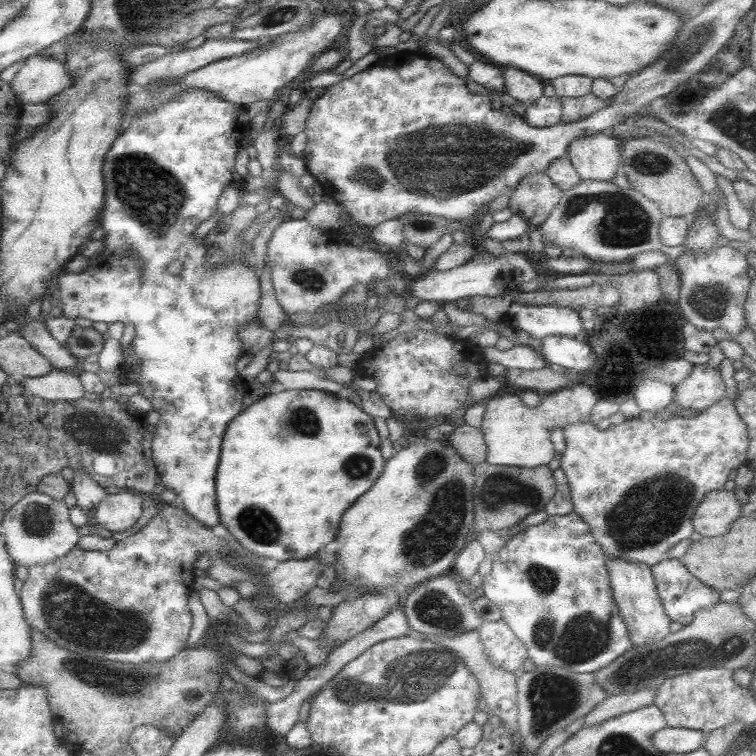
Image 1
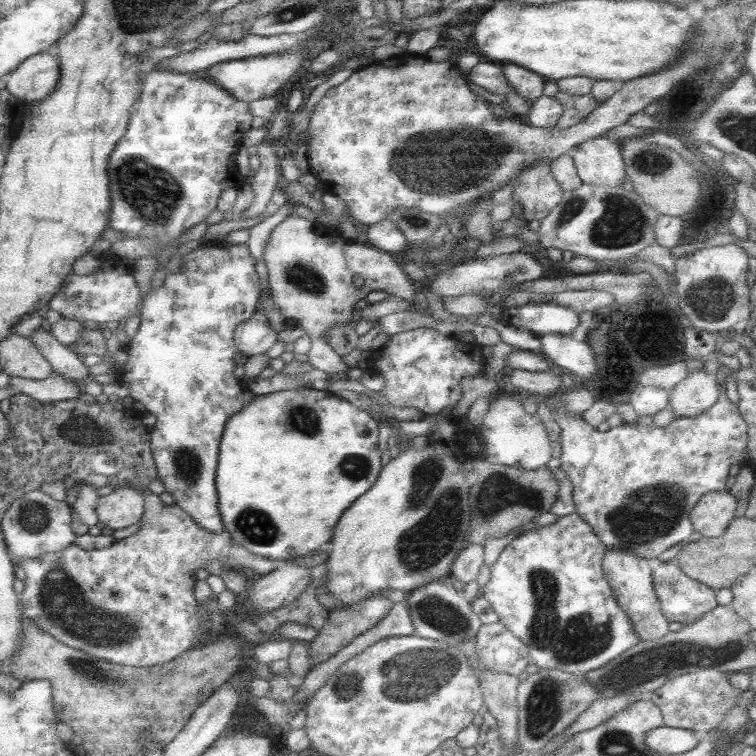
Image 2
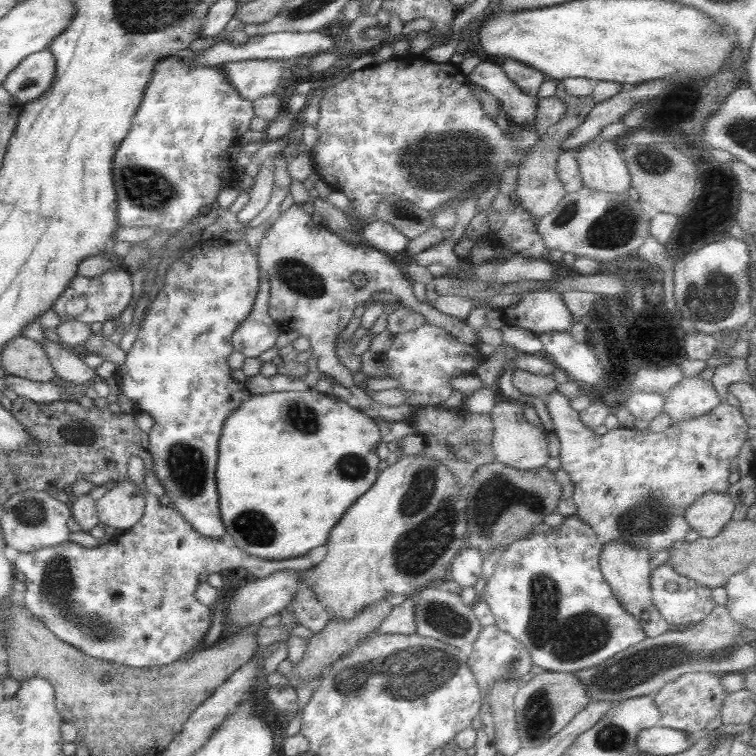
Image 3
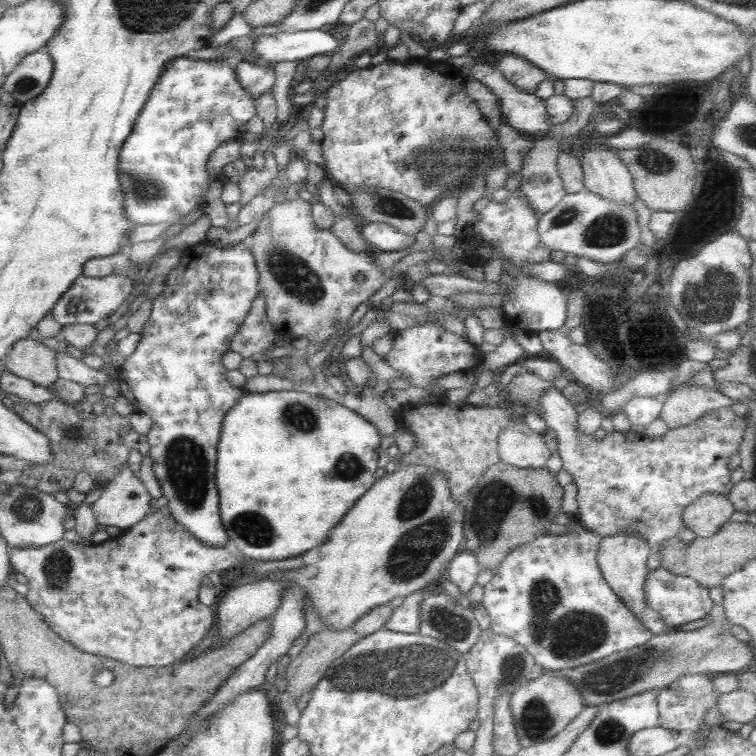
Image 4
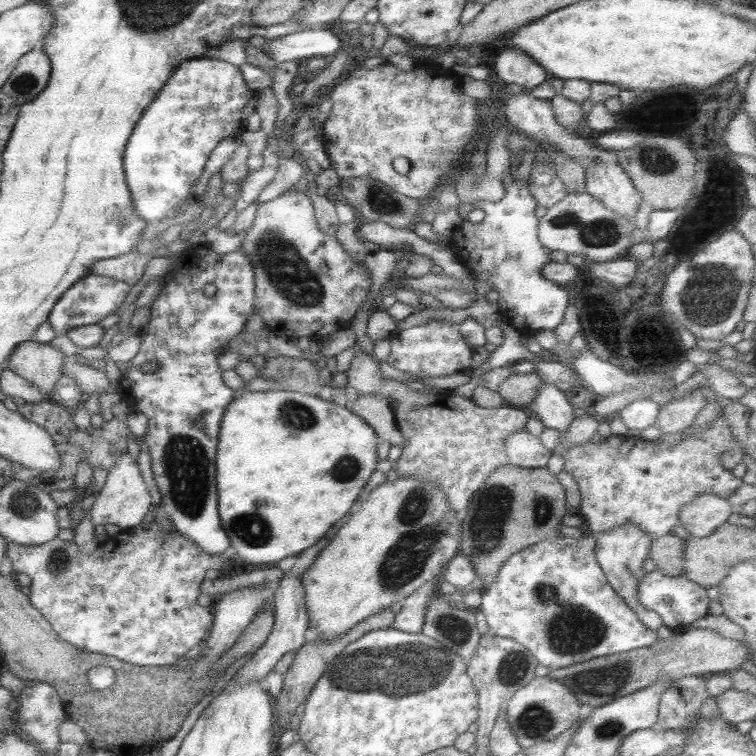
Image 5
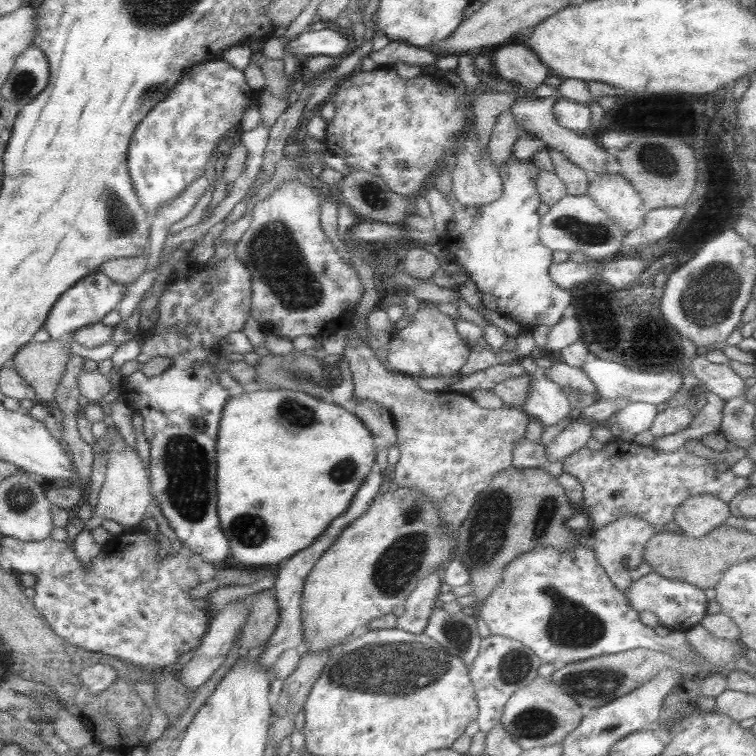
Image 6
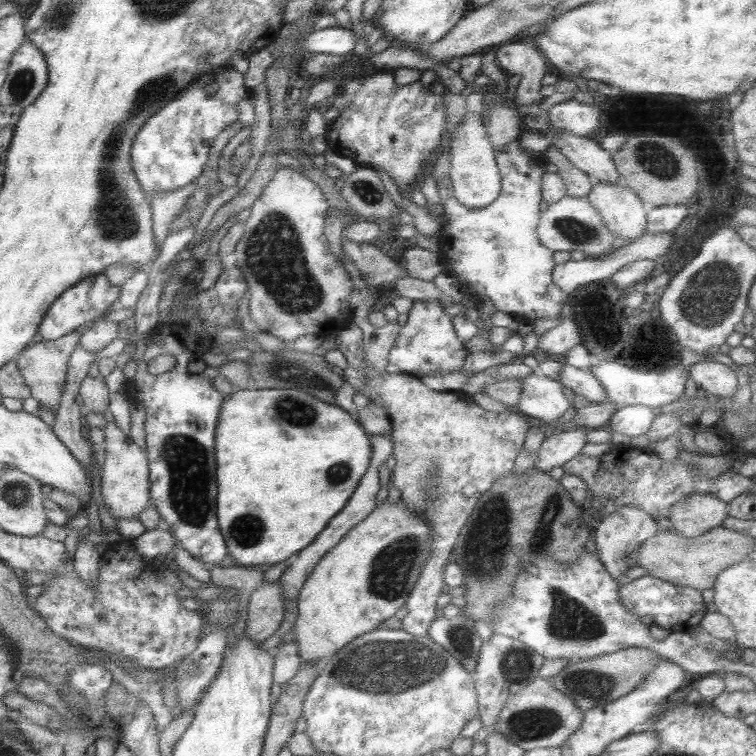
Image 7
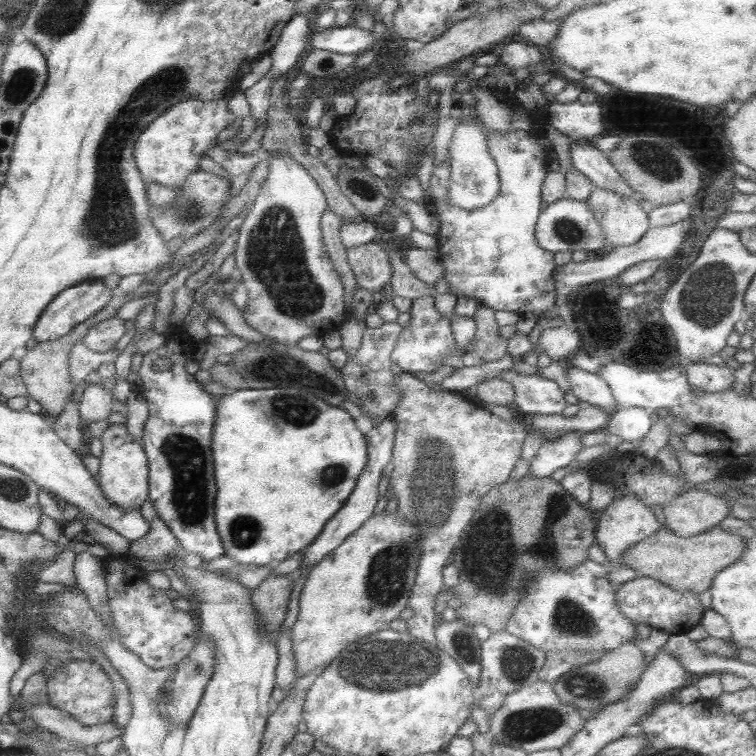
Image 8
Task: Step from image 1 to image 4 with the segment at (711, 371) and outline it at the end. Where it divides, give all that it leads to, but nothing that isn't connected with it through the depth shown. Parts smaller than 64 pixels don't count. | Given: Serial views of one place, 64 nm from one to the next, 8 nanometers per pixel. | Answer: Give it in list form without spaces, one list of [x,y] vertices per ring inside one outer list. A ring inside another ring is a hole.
[[[681,384],[668,397],[661,398],[660,417],[670,430],[686,426],[715,409],[732,407],[734,401],[722,395],[716,388]]]

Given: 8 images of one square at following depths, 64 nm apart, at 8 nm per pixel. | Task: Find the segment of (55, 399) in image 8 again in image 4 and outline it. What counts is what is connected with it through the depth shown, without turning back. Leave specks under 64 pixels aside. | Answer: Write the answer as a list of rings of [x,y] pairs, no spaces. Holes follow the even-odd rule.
[[[28,337],[11,345],[1,360],[6,372],[50,389],[59,379],[57,352]]]

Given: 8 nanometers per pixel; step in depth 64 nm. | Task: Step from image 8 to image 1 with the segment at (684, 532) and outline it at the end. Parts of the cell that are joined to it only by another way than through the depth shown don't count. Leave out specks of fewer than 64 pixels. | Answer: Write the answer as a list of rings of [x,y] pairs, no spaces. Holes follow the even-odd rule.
[[[712,491],[700,501],[692,515],[694,530],[703,537],[723,535],[741,516],[740,502],[733,491]]]

